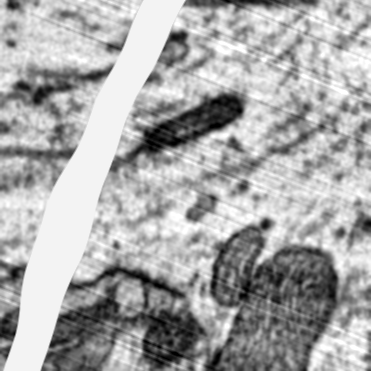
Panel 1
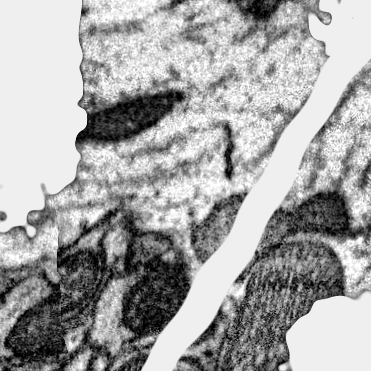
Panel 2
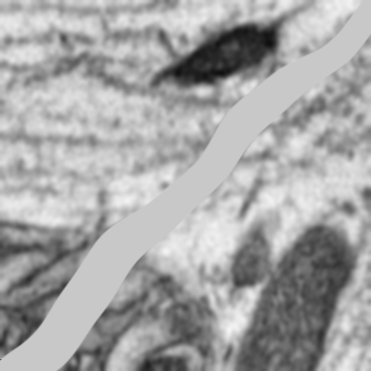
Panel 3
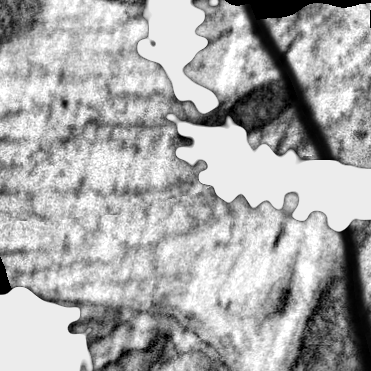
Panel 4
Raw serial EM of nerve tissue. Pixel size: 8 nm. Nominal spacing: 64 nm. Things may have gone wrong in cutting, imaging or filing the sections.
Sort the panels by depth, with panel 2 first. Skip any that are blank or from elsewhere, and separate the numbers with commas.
2, 1, 3, 4

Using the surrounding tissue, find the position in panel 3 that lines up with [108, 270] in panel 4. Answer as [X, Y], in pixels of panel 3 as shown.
[57, 199]

